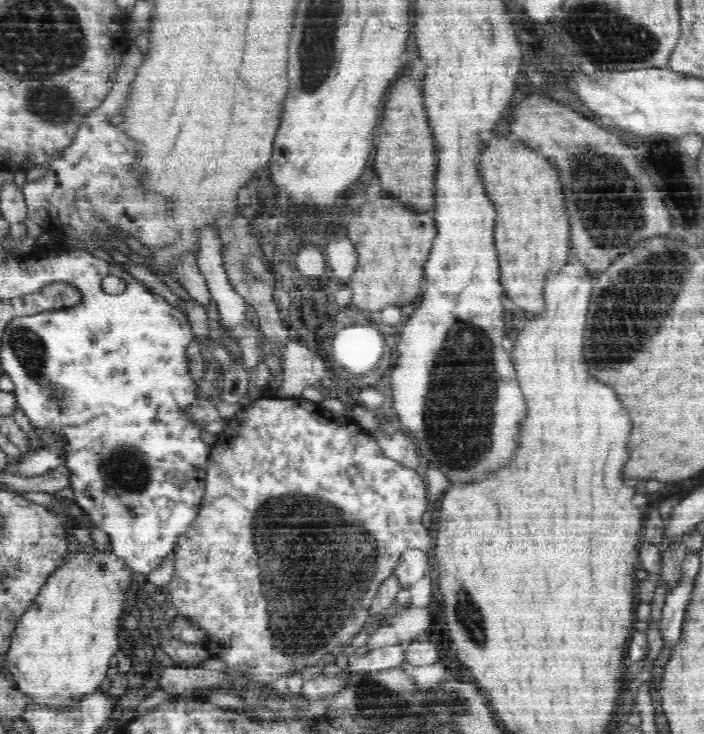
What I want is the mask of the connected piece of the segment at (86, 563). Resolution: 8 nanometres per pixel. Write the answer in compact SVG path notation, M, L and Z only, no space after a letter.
M93 544L88 550L68 555L64 566L48 578L33 605L18 618L6 652L7 661L2 664L12 673L17 689L30 696L34 704L68 709L82 697L105 688L110 658L114 658L120 644L118 634L122 622L119 618L126 615L126 592L132 586L132 571L122 558L110 550L98 551Z

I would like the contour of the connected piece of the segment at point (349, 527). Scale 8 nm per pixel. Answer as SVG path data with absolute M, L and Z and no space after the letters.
M263 396L244 406L227 420L227 427L218 435L217 442L210 452L209 466L205 474L205 496L201 502L200 513L176 541L173 550L173 575L166 586L174 608L205 634L201 645L212 654L212 658L224 660L228 664L228 672L244 676L246 682L252 682L262 690L284 674L288 676L290 672L294 673L294 670L298 672L306 666L317 665L326 654L336 653L351 644L354 635L367 625L369 608L378 594L378 588L395 572L401 554L408 549L427 552L431 548L432 537L422 525L422 514L430 508L426 499L424 479L410 468L398 468L398 463L386 457L377 441L354 420L332 413L322 405L313 404L301 397L281 399L276 396Z

